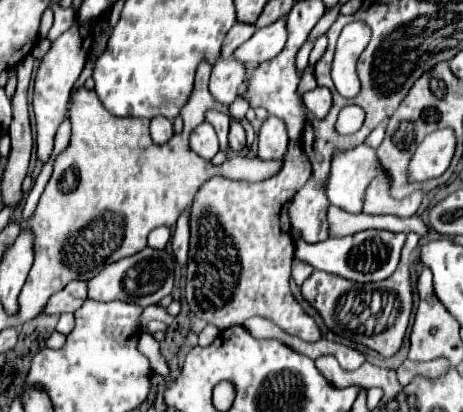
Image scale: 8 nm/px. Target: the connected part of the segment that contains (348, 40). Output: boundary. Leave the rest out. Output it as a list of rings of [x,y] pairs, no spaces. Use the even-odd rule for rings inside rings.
[[[353,21],[345,25],[339,35],[333,67],[331,67],[331,77],[337,91],[343,97],[355,97],[357,91],[361,89],[355,65],[359,55],[365,51],[369,39],[371,39],[371,31],[362,21]]]

